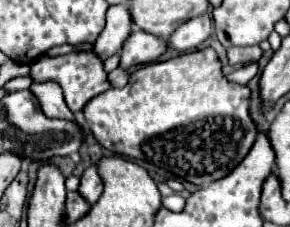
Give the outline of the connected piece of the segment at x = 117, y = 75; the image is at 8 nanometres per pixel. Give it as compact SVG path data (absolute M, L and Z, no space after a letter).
M116 68L116 70L112 70L108 76L110 76L110 82L112 82L114 88L122 88L122 86L128 82L130 72L128 72L126 68Z

